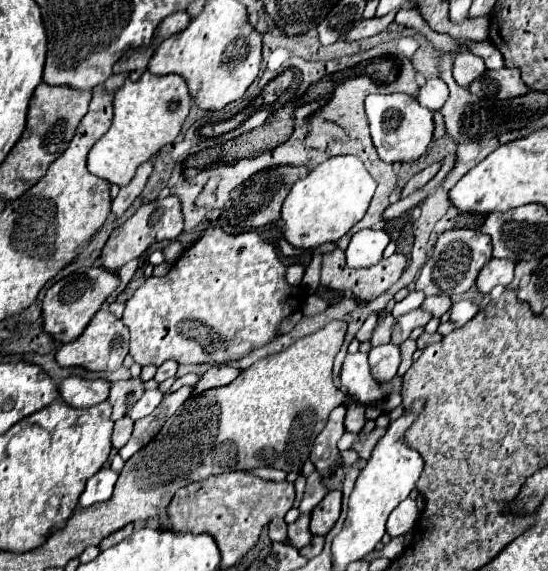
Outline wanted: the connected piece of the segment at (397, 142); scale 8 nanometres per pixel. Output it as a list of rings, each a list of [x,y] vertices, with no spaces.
[[[390,93],[390,95],[370,95],[366,99],[366,113],[370,119],[372,141],[378,149],[378,155],[386,163],[412,163],[416,161],[430,145],[434,121],[432,111],[422,107],[416,97],[406,93]]]

